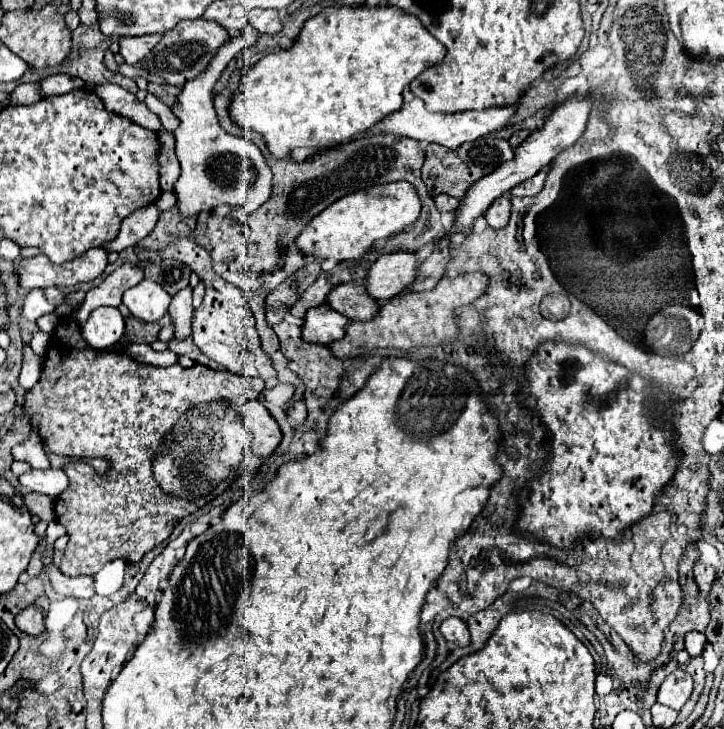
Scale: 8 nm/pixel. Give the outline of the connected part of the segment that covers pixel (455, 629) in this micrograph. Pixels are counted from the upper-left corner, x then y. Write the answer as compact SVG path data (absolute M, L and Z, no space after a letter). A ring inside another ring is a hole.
M446 618L440 626L440 632L444 638L456 646L468 646L470 644L470 632L464 620L460 618Z

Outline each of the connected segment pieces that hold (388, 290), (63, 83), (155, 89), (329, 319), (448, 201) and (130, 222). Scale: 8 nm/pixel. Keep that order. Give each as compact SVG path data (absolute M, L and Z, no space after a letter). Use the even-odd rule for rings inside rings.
M390 252L378 256L366 276L366 290L376 300L390 300L416 278L416 256L412 252Z
M60 72L60 74L42 78L40 88L42 88L42 94L48 98L48 96L56 96L56 94L66 94L70 90L80 90L80 88L84 88L84 80Z
M154 82L148 84L148 92L152 92L156 98L160 98L166 106L172 106L172 104L174 104L174 100L176 100L178 94L180 94L180 90L182 90L182 88L170 86L170 84L154 84Z
M322 304L306 312L302 324L302 338L308 344L330 344L344 338L346 324L346 318L340 318L336 310L330 310L326 304Z
M438 194L438 196L434 198L434 202L436 202L436 208L438 208L440 212L454 212L456 206L460 204L460 200L456 200L456 198L452 198L452 196L446 196L446 194Z
M156 202L152 206L142 206L138 212L132 212L128 218L124 218L120 234L112 244L104 244L104 248L108 252L110 250L122 252L124 248L138 244L144 236L148 236L154 230L158 218L160 218L160 208Z

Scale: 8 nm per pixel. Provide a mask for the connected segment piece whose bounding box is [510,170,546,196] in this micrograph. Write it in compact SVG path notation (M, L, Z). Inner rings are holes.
M540 170L540 172L538 172L536 176L532 176L530 180L518 184L516 188L512 188L510 194L512 194L512 196L536 196L536 194L542 190L542 186L544 186L544 178L546 178L546 170Z

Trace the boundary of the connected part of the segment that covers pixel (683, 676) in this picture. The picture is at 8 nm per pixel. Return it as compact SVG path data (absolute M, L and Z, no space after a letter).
M678 668L664 678L664 682L658 688L656 700L664 706L680 710L684 702L690 698L690 692L692 692L692 676Z

